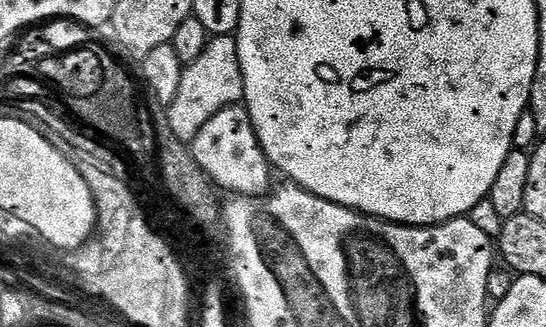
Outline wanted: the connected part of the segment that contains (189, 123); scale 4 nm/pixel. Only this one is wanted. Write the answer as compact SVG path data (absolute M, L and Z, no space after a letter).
M235 35L212 36L206 50L194 62L184 65L182 82L178 82L178 94L174 102L167 105L170 127L180 140L190 142L206 126L206 122L231 104L238 104L244 98L242 66L238 62L238 46Z

